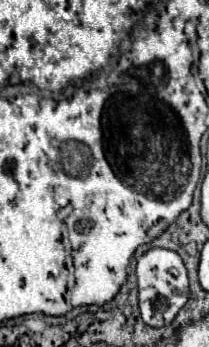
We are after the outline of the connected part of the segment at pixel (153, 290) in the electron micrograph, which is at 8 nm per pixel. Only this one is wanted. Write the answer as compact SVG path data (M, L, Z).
M150 249L138 259L138 297L140 297L140 313L146 325L150 327L164 327L170 325L176 317L176 313L186 305L188 301L188 277L186 267L178 253L168 249Z

